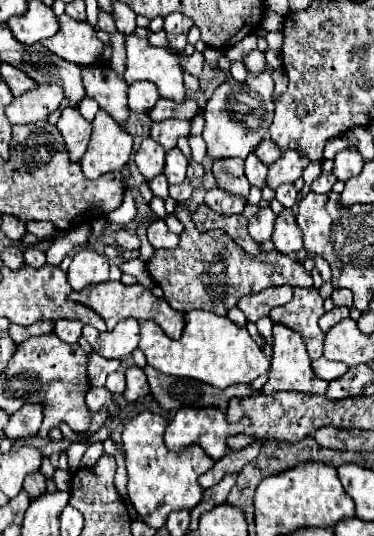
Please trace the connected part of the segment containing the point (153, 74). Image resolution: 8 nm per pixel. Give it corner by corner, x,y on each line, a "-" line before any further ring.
131,33
125,37
127,69
125,81
151,81
157,85
159,95
181,103
185,99
183,73
177,57
163,47
153,47
147,39

